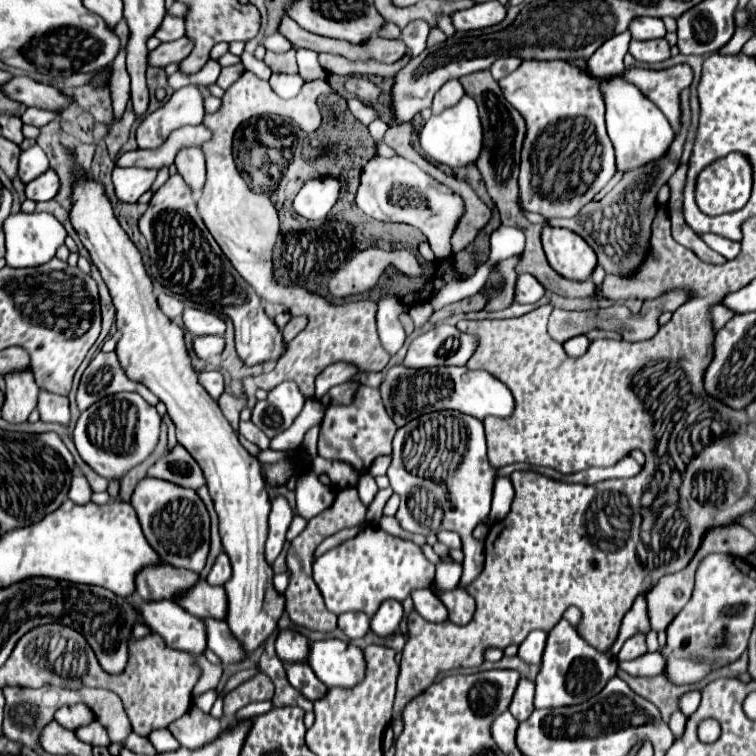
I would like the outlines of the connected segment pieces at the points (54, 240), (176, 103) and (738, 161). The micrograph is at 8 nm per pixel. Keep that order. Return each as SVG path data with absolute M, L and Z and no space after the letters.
M18 212L14 216L8 216L4 222L4 234L6 234L6 266L10 268L34 268L50 262L66 238L64 226L52 214L46 212L40 214Z
M186 86L172 94L172 98L160 106L156 112L148 114L138 130L136 130L136 142L138 148L158 148L172 130L188 126L188 124L200 124L204 118L204 106L202 106L202 94L198 86Z
M732 152L722 160L714 160L696 178L696 204L704 214L710 214L710 216L740 210L750 198L750 192L752 192L752 168L746 156L738 152Z

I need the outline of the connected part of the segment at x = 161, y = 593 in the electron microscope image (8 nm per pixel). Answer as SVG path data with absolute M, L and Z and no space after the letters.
M166 562L150 564L142 568L136 576L136 596L140 600L172 600L174 594L194 586L198 582L198 574L182 568L174 568Z

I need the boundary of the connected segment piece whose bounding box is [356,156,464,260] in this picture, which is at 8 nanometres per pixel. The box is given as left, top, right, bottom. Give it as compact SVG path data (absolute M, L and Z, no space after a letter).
M398 156L388 160L370 160L362 168L360 186L356 190L356 206L374 220L404 222L418 228L428 238L430 248L438 260L446 260L452 254L450 236L464 212L462 198L458 194L436 182L414 162Z

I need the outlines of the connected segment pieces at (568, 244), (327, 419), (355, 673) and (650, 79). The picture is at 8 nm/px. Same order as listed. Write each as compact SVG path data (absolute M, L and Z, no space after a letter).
M544 226L542 248L550 266L568 280L586 280L596 266L594 250L568 228Z
M360 386L354 400L348 406L328 406L320 424L318 454L328 460L342 460L350 464L356 472L364 472L370 464L382 456L392 454L392 438L396 426L384 410L380 390L370 386Z
M324 638L310 644L308 666L326 686L350 688L364 678L364 654L358 646L338 638Z
M674 66L668 70L646 70L646 68L630 68L624 72L626 80L642 88L642 94L648 96L668 118L672 128L678 132L680 128L680 108L678 94L682 88L688 88L692 82L690 66Z

